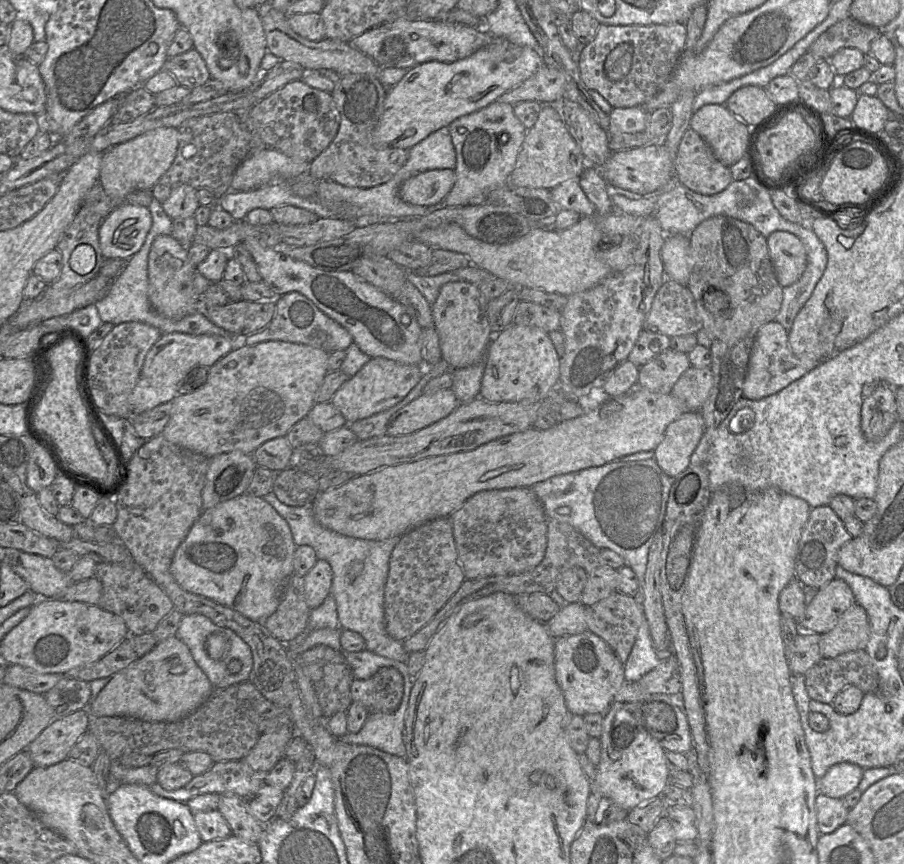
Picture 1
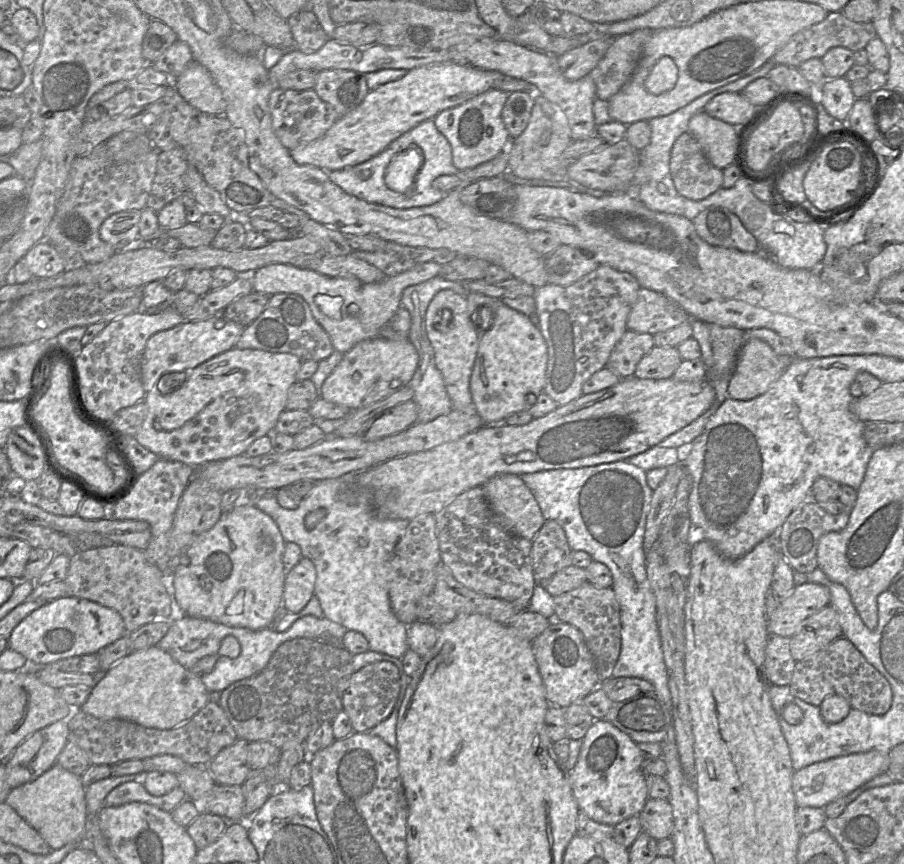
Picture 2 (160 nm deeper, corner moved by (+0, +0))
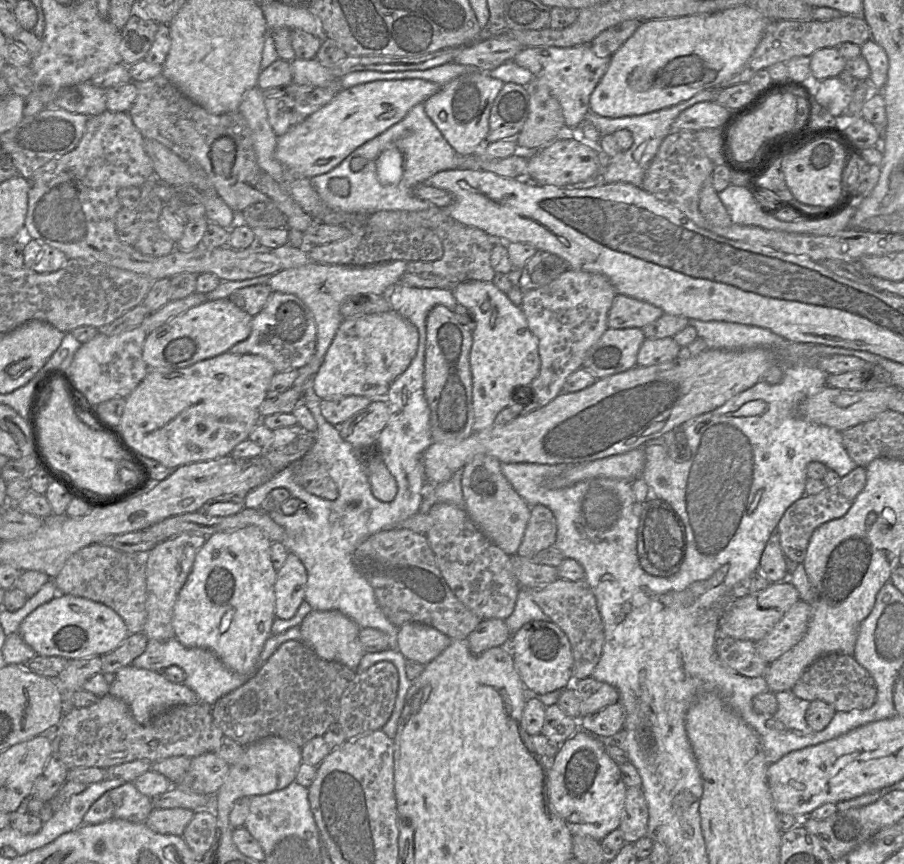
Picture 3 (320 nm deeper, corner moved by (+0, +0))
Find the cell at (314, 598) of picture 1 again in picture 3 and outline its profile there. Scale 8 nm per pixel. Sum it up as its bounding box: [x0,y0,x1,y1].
[274,552,307,618]

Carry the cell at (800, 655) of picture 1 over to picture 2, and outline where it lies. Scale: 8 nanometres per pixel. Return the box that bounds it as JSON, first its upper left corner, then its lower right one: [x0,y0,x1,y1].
[763,636,796,685]

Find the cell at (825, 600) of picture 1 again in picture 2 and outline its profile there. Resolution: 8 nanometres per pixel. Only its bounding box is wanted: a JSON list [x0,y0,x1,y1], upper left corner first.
[767,583,830,637]

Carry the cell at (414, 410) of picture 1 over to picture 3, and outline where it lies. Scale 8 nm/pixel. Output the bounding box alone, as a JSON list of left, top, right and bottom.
[335,399,398,502]

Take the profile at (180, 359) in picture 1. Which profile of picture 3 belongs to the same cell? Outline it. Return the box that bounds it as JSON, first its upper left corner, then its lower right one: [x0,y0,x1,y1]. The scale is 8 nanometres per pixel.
[143,298,252,369]

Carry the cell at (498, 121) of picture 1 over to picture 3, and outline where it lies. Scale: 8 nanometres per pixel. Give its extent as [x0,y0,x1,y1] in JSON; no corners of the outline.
[423,70,504,155]

